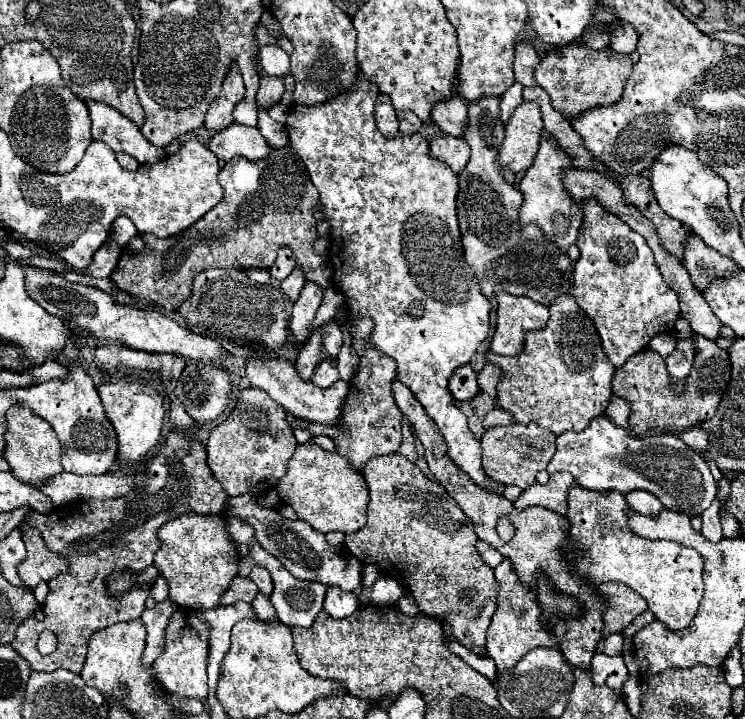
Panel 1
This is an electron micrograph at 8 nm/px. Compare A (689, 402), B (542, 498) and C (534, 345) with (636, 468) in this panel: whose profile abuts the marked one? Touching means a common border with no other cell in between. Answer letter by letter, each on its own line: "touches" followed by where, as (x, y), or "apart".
A: touches (657, 432)
B: touches (568, 472)
C: touches (582, 429)

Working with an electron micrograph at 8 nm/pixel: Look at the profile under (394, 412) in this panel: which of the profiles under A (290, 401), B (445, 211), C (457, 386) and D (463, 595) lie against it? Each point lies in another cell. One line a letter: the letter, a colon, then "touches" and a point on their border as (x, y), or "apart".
A: touches (320, 421)
B: touches (383, 353)
C: apart
D: touches (375, 457)

